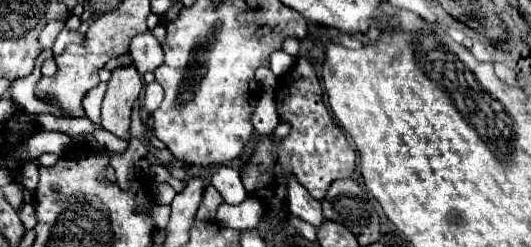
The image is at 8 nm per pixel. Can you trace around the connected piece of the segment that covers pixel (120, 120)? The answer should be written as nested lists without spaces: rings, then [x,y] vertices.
[[[134,66],[112,72],[108,90],[102,102],[102,126],[114,136],[130,142],[130,114],[132,104],[142,90],[142,78]]]

